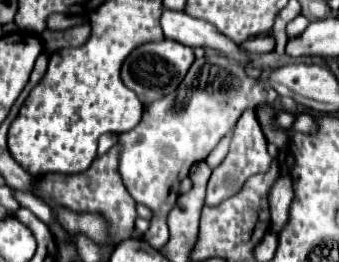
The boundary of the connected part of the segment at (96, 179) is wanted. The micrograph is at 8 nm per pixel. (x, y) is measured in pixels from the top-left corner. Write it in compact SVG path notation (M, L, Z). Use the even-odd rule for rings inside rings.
M115 145L113 149L109 149L103 157L97 157L91 167L83 173L75 173L75 175L63 175L63 173L49 173L41 177L39 183L39 197L45 199L49 205L63 205L71 211L97 211L103 213L113 225L115 229L119 229L119 241L123 241L123 231L127 233L127 229L133 229L135 219L137 219L137 203L133 201L133 197L127 193L119 171L117 171L117 159L119 159L119 147Z

